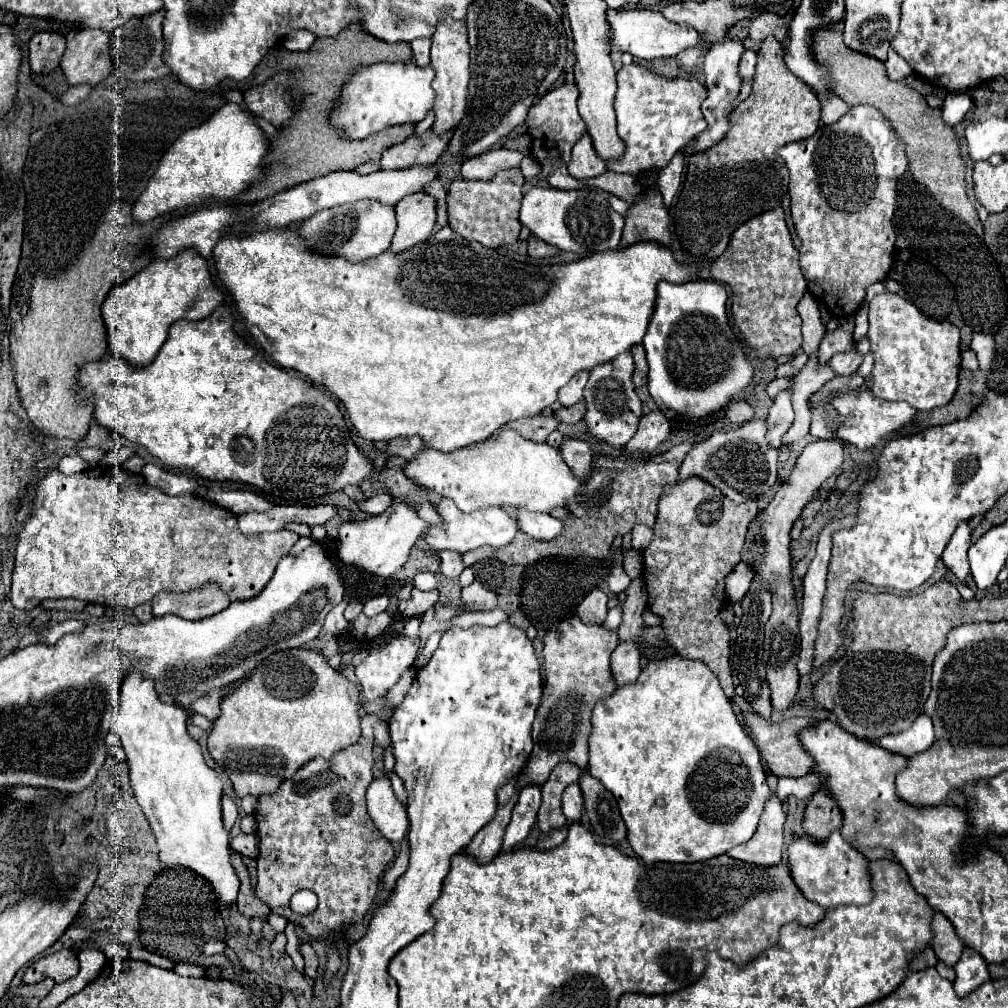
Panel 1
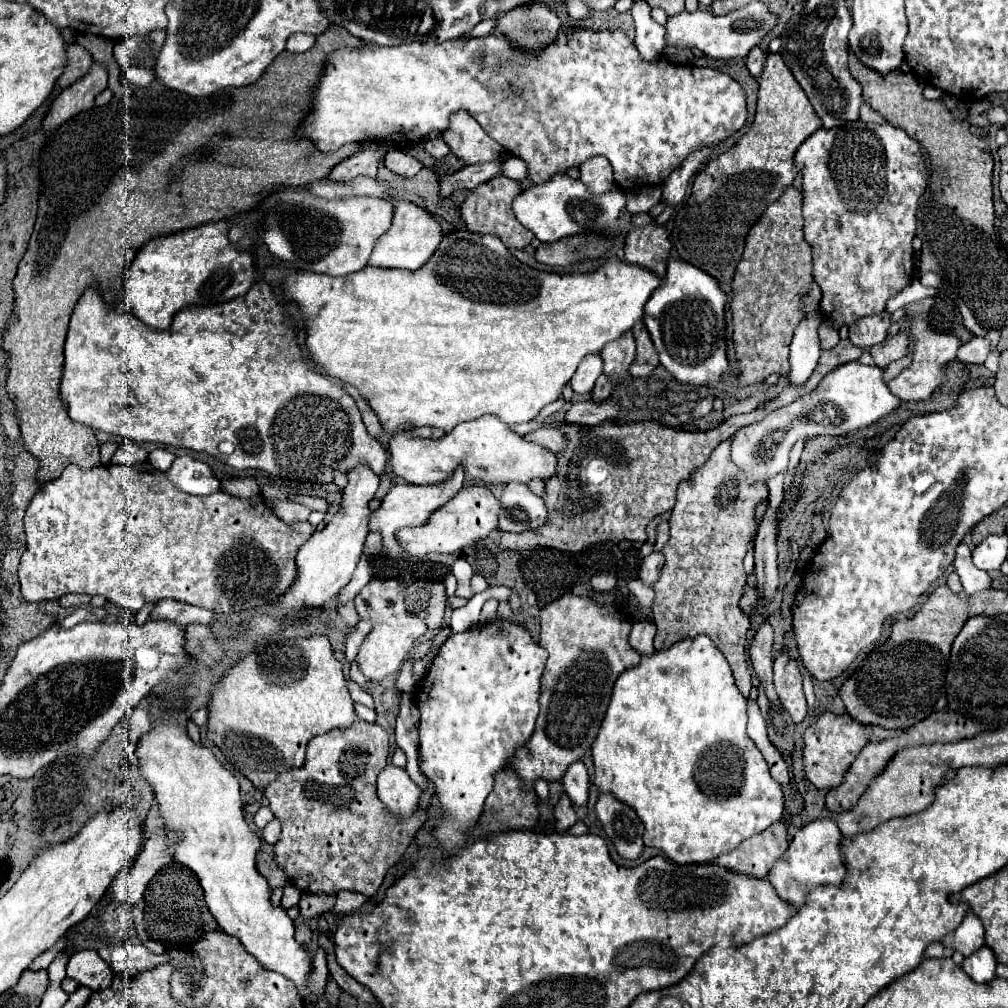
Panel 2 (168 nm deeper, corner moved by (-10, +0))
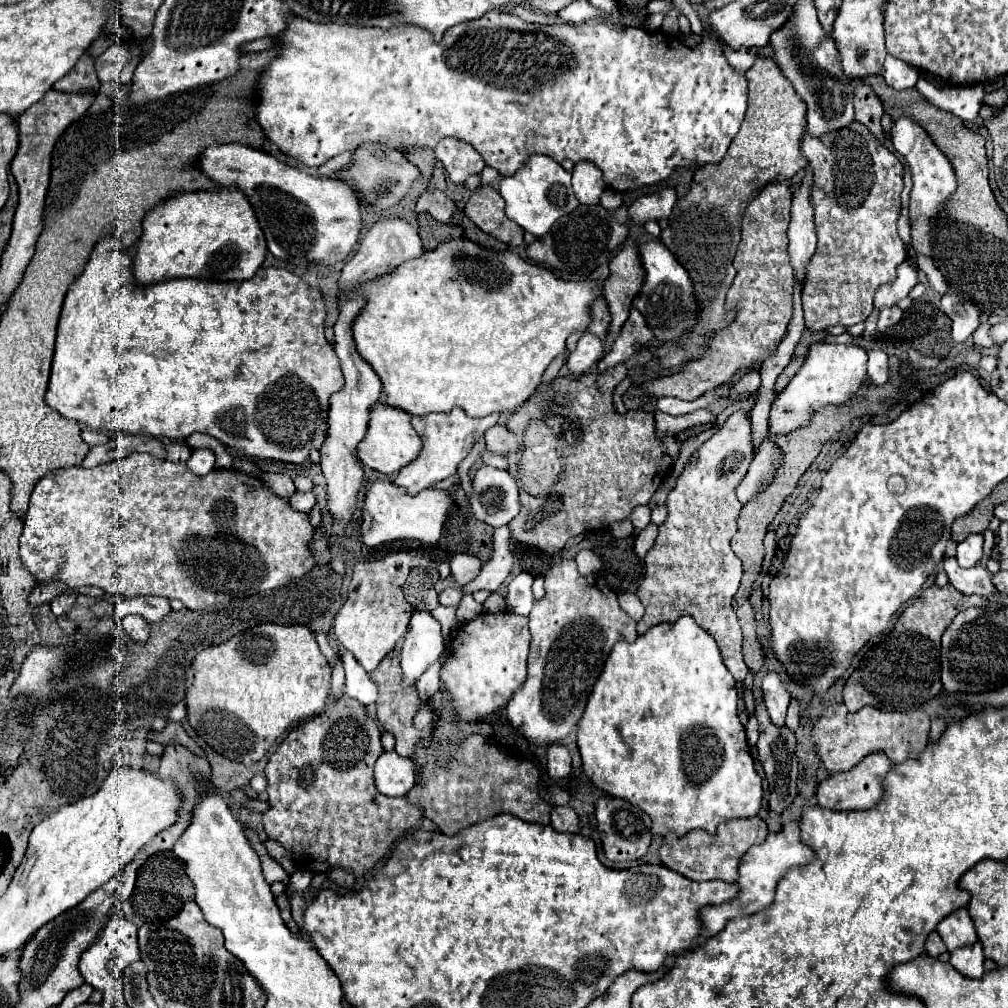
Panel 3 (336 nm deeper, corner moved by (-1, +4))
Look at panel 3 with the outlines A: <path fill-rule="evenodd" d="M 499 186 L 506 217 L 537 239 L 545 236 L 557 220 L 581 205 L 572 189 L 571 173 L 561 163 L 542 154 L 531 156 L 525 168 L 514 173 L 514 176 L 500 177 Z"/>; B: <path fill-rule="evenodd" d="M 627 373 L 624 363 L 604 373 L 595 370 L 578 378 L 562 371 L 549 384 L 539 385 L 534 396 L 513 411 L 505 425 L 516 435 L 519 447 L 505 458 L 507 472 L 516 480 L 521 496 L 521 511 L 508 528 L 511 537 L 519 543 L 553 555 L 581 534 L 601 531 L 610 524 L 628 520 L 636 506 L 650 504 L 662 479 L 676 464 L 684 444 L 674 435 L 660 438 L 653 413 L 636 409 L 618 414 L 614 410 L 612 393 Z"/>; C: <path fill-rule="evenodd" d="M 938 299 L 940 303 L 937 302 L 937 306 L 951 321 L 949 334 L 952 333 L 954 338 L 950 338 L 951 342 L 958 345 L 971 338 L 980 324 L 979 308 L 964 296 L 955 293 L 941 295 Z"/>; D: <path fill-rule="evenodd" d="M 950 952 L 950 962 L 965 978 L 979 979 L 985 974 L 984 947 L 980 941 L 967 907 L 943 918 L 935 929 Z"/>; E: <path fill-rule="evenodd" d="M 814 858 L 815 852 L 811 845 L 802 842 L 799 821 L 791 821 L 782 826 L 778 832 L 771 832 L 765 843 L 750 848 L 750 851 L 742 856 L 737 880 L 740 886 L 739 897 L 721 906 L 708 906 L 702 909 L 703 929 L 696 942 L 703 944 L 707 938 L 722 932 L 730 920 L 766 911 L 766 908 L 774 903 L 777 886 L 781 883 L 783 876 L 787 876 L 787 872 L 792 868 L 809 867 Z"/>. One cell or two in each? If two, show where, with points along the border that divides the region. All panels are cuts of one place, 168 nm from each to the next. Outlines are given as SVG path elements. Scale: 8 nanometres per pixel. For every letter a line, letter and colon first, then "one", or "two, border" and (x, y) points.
A: one
B: one
C: one
D: two, border (977, 941), (956, 947), (950, 953)
E: one

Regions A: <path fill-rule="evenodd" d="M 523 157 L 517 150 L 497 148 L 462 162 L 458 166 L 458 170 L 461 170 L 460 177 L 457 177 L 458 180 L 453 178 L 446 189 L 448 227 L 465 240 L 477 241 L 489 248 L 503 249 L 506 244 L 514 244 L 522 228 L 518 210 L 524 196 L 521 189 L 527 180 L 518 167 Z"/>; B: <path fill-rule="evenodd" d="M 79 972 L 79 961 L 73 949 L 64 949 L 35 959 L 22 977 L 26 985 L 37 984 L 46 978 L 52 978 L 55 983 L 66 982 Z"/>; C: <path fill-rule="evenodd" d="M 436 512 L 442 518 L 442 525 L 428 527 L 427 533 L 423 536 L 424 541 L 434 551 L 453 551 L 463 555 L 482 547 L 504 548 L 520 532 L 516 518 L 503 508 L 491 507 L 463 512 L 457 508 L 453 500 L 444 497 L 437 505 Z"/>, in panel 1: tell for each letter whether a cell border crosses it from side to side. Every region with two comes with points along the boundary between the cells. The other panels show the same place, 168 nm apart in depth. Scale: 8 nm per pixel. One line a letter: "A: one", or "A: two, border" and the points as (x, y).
A: two, border (517, 167), (500, 169), (485, 180), (464, 179), (460, 177)
B: one
C: one

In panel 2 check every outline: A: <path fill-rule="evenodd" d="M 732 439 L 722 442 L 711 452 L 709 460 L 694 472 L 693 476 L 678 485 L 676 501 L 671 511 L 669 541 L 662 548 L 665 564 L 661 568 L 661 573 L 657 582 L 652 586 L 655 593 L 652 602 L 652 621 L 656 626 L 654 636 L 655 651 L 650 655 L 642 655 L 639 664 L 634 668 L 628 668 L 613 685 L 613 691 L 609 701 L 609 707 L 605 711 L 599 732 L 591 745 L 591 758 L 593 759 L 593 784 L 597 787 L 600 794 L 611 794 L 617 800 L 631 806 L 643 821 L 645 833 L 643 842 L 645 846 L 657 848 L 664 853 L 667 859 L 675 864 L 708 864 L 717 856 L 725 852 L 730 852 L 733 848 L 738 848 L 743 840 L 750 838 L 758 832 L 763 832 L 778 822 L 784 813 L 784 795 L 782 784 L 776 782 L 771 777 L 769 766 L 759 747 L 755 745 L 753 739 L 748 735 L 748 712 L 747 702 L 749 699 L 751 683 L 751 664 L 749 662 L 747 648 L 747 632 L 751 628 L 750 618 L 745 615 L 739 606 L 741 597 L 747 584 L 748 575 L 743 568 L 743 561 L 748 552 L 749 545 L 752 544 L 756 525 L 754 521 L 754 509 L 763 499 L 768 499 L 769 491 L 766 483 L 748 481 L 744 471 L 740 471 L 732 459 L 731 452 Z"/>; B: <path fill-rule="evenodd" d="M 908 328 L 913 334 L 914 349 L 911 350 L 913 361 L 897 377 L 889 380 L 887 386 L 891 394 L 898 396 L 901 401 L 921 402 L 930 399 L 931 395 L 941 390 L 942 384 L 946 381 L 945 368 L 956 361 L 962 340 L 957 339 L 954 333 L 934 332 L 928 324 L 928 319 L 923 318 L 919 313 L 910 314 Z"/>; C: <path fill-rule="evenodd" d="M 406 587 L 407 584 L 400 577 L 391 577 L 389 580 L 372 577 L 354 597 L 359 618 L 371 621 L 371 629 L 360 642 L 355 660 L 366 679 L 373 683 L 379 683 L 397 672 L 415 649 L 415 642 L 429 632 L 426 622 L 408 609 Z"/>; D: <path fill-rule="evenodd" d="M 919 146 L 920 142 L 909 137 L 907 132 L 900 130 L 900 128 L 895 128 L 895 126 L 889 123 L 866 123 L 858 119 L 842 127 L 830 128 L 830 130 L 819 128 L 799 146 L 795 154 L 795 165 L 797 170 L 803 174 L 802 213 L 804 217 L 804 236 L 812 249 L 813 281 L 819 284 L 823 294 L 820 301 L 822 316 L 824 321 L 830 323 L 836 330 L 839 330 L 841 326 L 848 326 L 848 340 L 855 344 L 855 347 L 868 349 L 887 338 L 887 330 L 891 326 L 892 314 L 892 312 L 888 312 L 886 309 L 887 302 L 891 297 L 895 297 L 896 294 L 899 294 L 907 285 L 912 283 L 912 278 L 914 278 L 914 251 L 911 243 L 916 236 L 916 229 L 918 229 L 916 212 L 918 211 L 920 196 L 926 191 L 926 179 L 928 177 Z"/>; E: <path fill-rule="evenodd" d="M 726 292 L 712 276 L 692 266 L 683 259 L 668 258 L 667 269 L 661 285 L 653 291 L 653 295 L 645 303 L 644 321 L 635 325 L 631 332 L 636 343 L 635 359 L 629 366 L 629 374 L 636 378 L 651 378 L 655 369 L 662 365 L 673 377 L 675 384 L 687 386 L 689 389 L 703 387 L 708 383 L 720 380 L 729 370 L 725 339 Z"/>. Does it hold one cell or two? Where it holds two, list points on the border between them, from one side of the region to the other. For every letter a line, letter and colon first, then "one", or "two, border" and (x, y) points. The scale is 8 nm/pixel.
A: two, border (655, 651), (668, 647), (683, 637), (704, 633), (726, 659), (736, 687), (747, 699)
B: one
C: one
D: two, border (885, 310), (871, 315), (863, 315), (848, 326)
E: two, border (643, 321), (655, 351), (659, 356), (660, 364)

